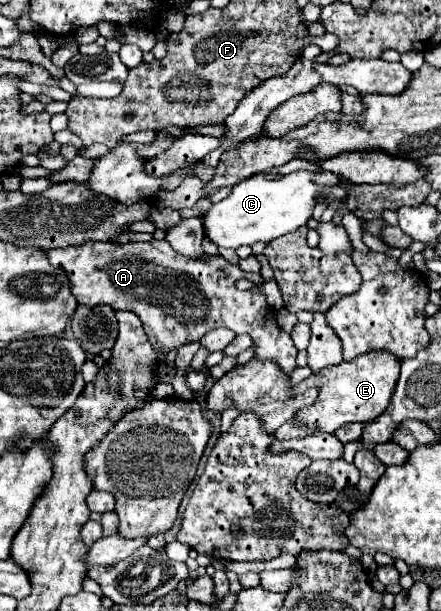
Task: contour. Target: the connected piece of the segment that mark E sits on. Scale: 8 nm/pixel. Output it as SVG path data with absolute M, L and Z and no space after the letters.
M371 352L371 356L359 356L359 360L323 368L323 372L309 376L307 380L303 380L293 388L293 396L297 396L299 390L309 390L309 388L319 390L317 400L295 414L297 422L311 430L333 434L337 428L345 424L351 422L365 424L375 420L375 416L383 414L387 408L387 400L395 390L395 380L399 380L399 368L401 362L395 360L395 356L387 356L387 352Z

